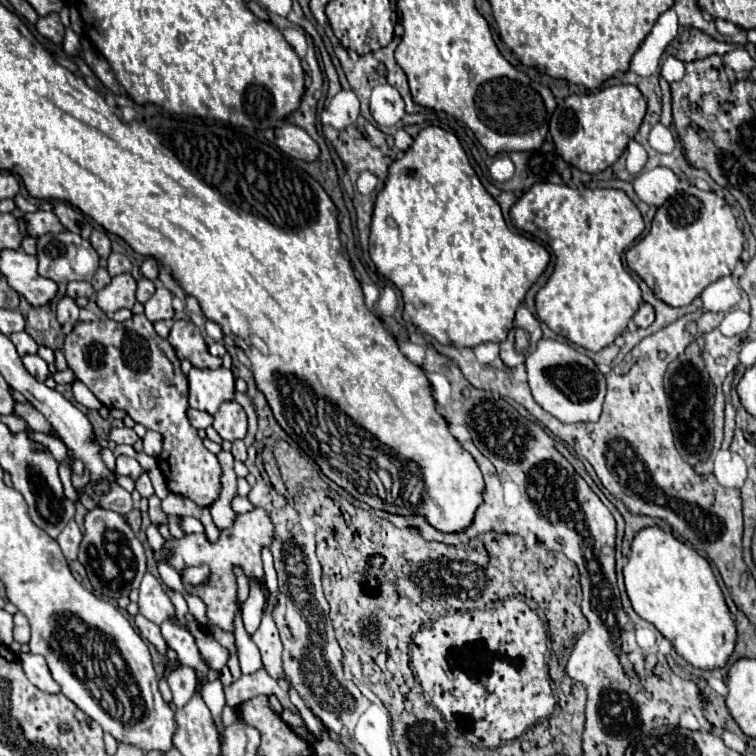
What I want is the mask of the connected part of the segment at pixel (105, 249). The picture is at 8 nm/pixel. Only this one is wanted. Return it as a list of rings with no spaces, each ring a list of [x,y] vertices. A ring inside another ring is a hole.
[[[93,230],[93,234],[91,234],[89,240],[91,240],[95,252],[97,252],[101,258],[107,258],[107,256],[111,254],[111,240],[107,238],[105,232],[101,232],[101,230]]]

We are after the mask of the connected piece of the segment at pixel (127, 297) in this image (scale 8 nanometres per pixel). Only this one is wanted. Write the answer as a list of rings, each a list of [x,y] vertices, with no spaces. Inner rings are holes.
[[[131,274],[115,276],[109,286],[105,286],[101,292],[97,292],[97,304],[107,316],[115,314],[121,308],[131,310],[133,304],[137,302],[135,290],[137,290],[137,284]]]

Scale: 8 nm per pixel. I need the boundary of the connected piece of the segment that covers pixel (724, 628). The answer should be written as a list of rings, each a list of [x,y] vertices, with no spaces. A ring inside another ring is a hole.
[[[659,526],[641,528],[623,568],[633,610],[651,622],[689,664],[701,670],[725,666],[735,648],[735,624],[709,562]]]

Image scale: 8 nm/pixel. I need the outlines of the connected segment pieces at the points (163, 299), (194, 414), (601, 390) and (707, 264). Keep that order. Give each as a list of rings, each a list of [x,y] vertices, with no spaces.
[[[157,284],[155,294],[143,304],[145,306],[145,316],[155,322],[155,320],[165,320],[165,318],[173,318],[173,306],[171,306],[171,292],[163,286]]]
[[[189,408],[189,410],[187,410],[187,418],[189,418],[189,422],[191,422],[195,428],[203,428],[203,430],[213,424],[213,416],[211,416],[211,414],[201,412],[201,410],[195,410],[195,408]]]
[[[541,338],[537,350],[525,360],[525,366],[533,398],[545,412],[555,416],[563,424],[599,420],[601,406],[607,394],[607,380],[589,356],[577,352],[571,344]]]
[[[691,184],[657,210],[649,234],[627,252],[627,266],[657,292],[659,300],[687,306],[711,282],[733,272],[743,246],[745,234],[737,226],[731,206],[715,192],[703,192]]]

